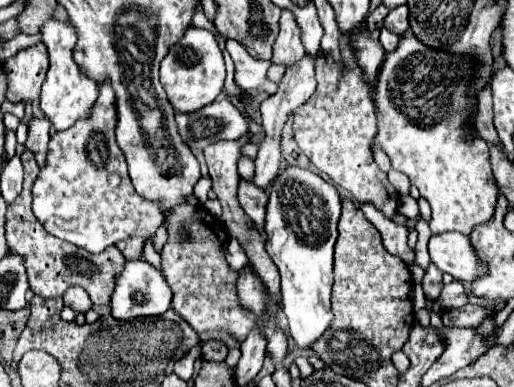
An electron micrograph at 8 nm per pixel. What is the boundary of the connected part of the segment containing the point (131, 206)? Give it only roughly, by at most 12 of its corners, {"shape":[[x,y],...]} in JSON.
{"shape":[[114,90],[52,134],[32,188],[44,228],[92,254],[152,238],[116,144]]}

